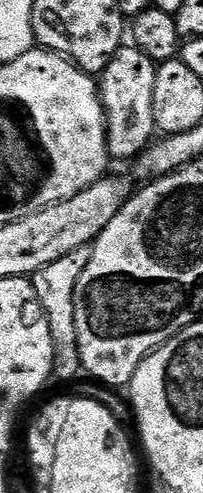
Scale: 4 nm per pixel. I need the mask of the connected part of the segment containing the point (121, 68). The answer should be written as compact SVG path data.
M127 43L119 48L98 78L99 97L107 116L107 152L112 158L138 158L152 144L157 130L153 123L153 83L157 83L157 62L145 51Z

